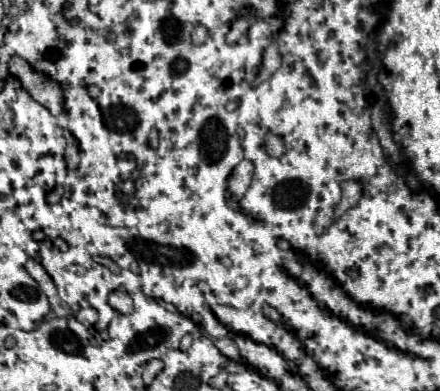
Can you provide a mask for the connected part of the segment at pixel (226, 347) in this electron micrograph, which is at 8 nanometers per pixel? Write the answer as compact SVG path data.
M229 338L217 339L214 341L214 344L219 349L219 351L228 359L236 362L240 360L239 349L233 340Z

